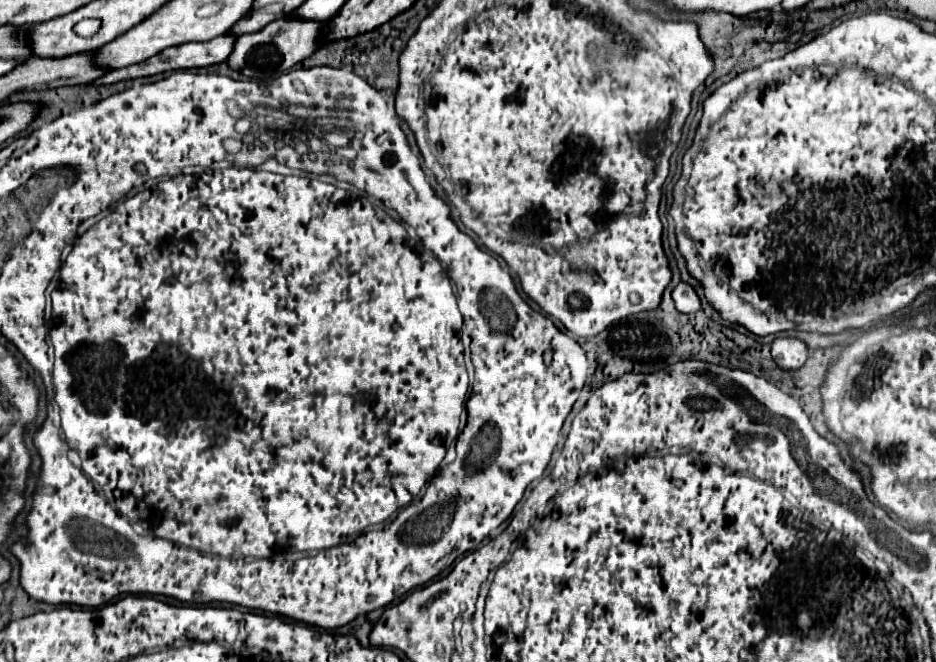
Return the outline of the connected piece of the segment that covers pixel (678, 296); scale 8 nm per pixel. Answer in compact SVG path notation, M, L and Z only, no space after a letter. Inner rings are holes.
M678 283L676 289L672 291L672 299L680 313L688 315L688 313L696 313L700 309L700 299L688 283Z

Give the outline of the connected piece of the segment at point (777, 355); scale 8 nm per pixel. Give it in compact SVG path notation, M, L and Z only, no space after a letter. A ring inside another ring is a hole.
M774 339L772 343L772 359L784 371L800 369L808 359L808 347L798 339Z

